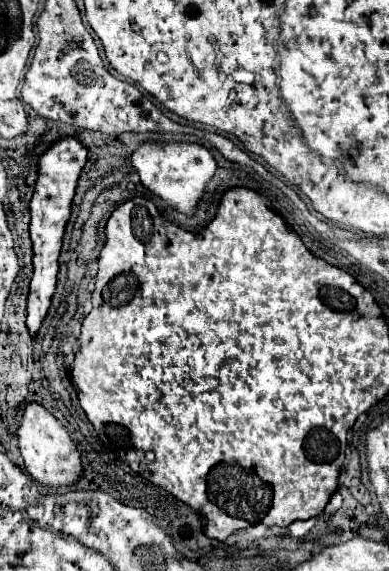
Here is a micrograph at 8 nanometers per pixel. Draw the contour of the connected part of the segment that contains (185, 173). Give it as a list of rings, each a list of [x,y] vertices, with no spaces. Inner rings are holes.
[[[145,141],[131,155],[131,163],[141,177],[141,183],[175,207],[181,213],[191,215],[197,207],[197,201],[203,195],[207,181],[213,177],[217,163],[209,149],[197,143],[165,143],[165,141]]]

